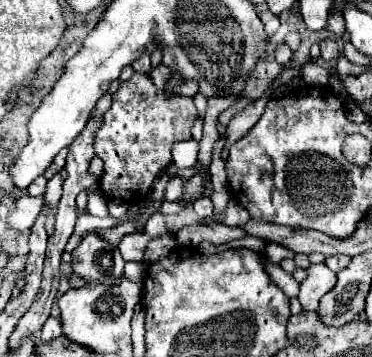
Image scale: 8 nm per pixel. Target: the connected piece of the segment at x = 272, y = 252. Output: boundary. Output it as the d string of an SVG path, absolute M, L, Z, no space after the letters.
M266 243L264 253L266 253L266 257L268 257L268 259L272 259L274 263L280 263L280 261L282 261L282 257L286 257L284 249L282 249L280 245L276 245L276 243Z

